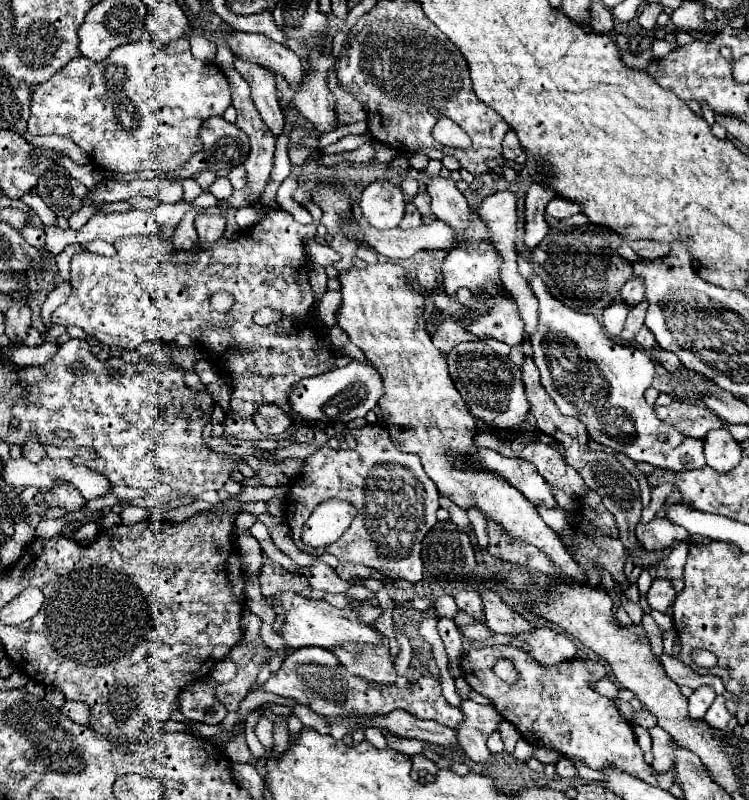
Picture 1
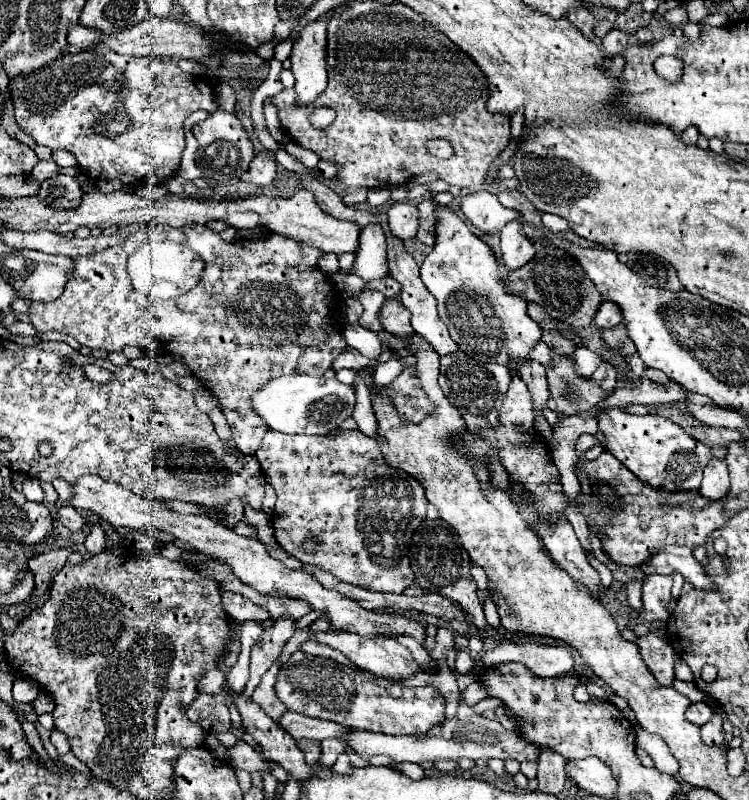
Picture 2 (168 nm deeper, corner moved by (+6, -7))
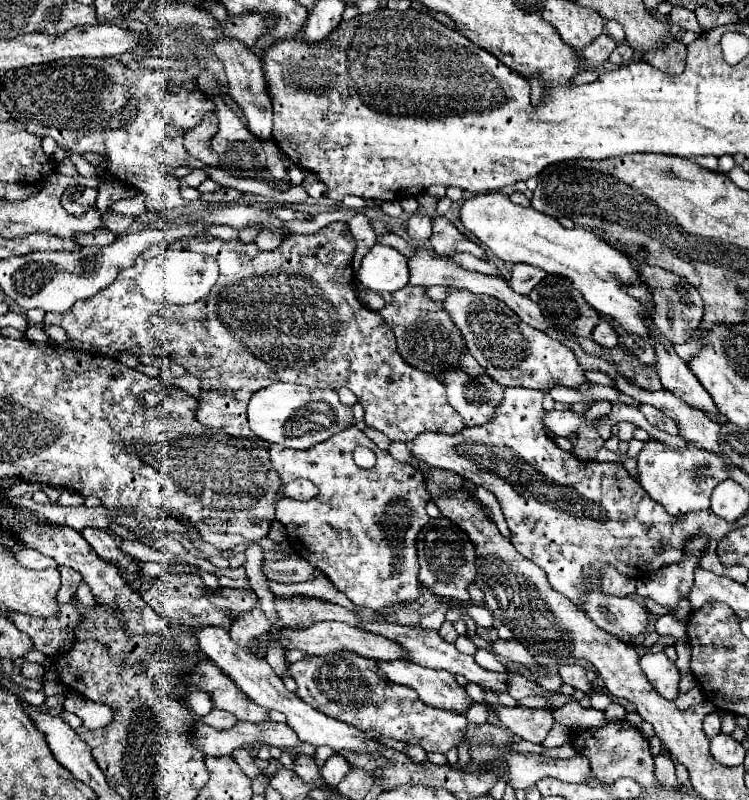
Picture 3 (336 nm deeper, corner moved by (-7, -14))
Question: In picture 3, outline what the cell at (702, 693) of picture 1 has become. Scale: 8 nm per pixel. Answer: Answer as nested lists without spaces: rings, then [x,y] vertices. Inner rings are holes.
[[[719,711],[709,713],[709,715],[705,717],[705,721],[703,721],[703,731],[705,731],[705,735],[707,735],[709,739],[713,739],[713,737],[719,733],[719,727],[721,727],[721,715],[719,715]]]

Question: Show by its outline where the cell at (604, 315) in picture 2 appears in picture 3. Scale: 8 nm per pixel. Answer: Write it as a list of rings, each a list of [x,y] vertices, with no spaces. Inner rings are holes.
[[[601,319],[597,323],[597,327],[591,333],[591,339],[603,347],[615,347],[617,339],[615,339],[615,331],[611,327],[611,323],[607,323],[607,319]]]

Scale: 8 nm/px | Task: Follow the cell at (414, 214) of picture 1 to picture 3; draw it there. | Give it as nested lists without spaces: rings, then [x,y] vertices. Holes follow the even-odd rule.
[[[411,215],[407,221],[407,233],[417,241],[427,241],[431,237],[431,217]]]

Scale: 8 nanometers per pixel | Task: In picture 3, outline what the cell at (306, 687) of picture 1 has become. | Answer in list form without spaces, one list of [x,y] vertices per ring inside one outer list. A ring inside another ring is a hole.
[[[337,651],[321,657],[305,657],[297,663],[291,663],[289,673],[297,683],[297,695],[305,703],[327,717],[339,719],[361,731],[375,729],[381,735],[439,753],[447,753],[451,747],[457,747],[465,737],[469,723],[465,715],[425,705],[413,689],[389,683],[371,659],[357,653]]]

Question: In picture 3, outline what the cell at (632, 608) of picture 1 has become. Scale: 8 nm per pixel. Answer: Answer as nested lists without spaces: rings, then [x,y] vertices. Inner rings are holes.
[[[645,653],[639,659],[639,665],[657,693],[661,693],[665,699],[675,699],[679,695],[679,671],[677,665],[667,659],[665,653]]]

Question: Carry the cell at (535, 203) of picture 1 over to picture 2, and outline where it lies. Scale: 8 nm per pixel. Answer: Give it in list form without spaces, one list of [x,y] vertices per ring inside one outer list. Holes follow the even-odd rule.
[[[518,220],[508,222],[500,238],[502,238],[502,260],[508,270],[522,268],[536,254],[534,242],[522,232],[522,224],[518,224]]]

